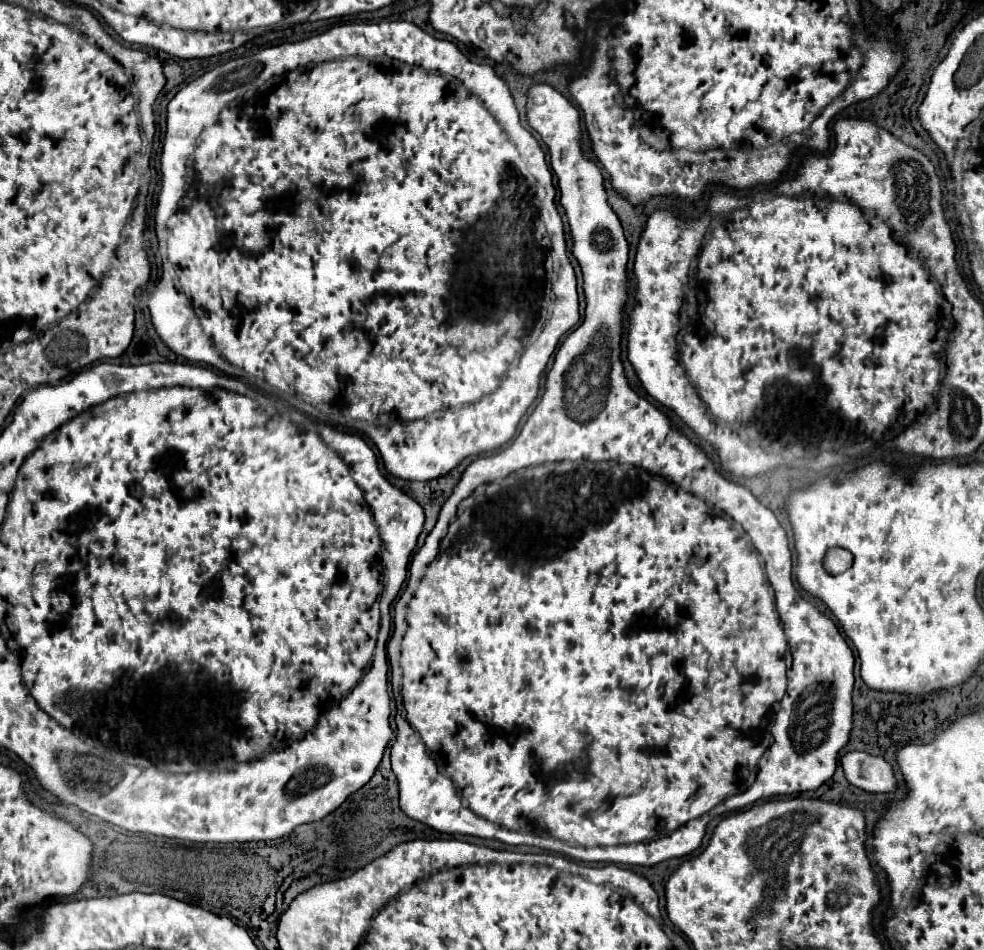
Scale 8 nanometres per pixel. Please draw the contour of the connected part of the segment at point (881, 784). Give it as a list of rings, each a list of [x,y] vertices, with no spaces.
[[[847,752],[841,758],[845,778],[867,792],[893,792],[897,788],[897,778],[891,764],[885,758],[871,756],[867,752]]]

